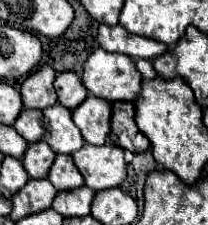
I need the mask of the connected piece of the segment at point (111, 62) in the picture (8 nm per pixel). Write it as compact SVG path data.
M95 49L91 53L91 57L85 61L83 65L83 85L87 87L89 93L101 97L101 99L107 99L111 103L115 101L133 101L137 99L139 91L141 91L141 75L137 75L137 67L135 67L135 61L127 55L115 55L115 53L109 53L105 49Z

